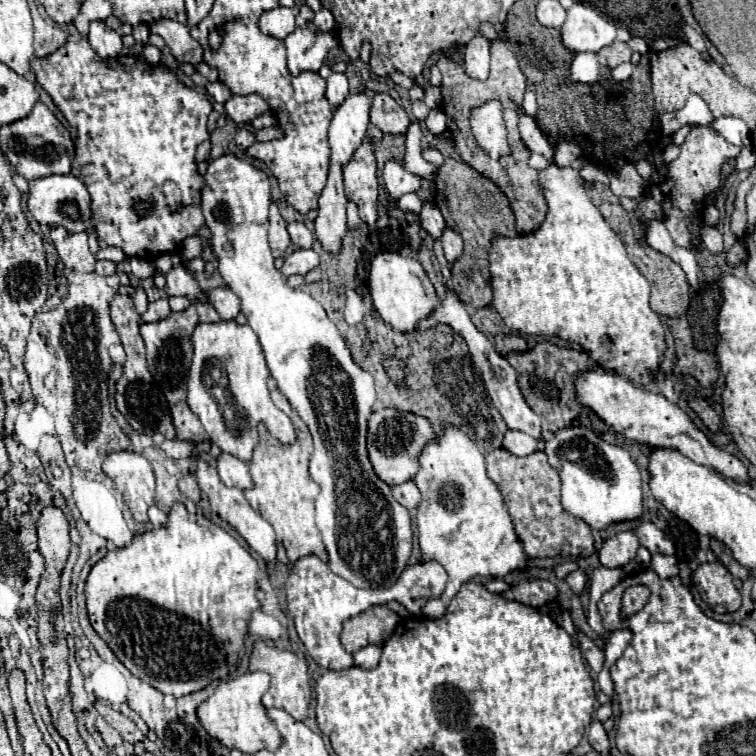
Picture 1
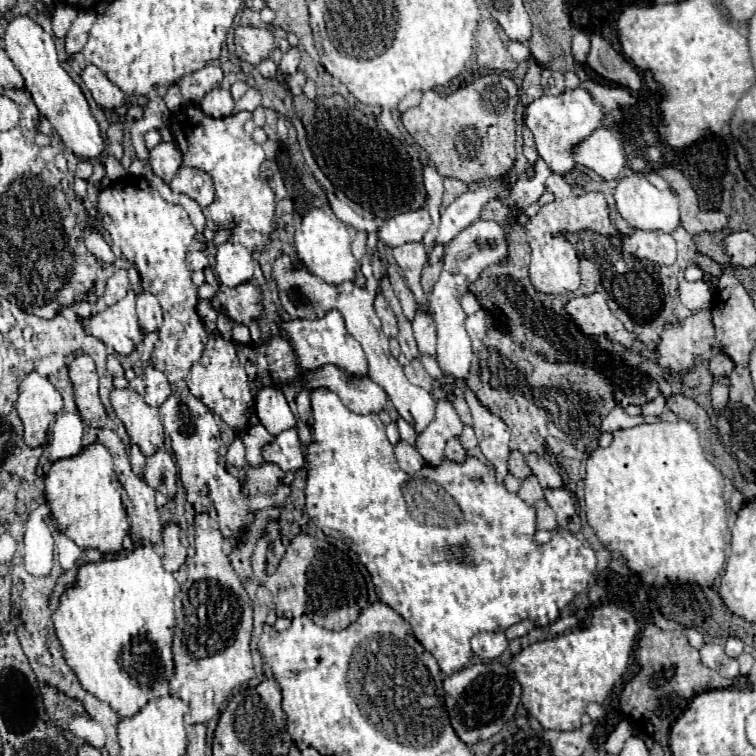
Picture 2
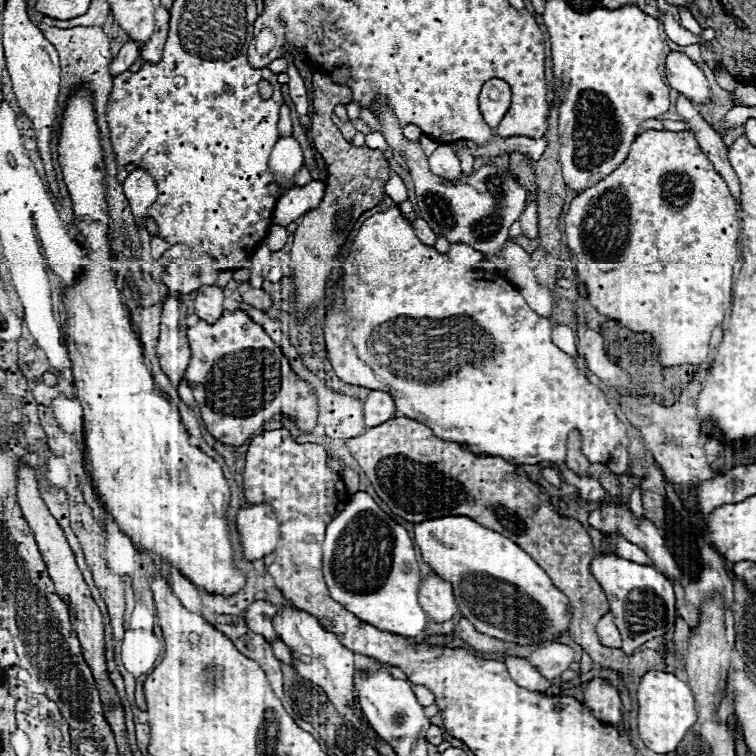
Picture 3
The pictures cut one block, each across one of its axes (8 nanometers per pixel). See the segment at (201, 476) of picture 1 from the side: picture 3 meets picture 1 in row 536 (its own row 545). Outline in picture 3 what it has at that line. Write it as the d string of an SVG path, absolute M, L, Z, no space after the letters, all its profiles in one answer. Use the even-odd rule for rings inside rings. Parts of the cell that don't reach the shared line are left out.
M256 504L238 510L236 524L246 560L260 560L274 552L280 538L280 524L270 504Z

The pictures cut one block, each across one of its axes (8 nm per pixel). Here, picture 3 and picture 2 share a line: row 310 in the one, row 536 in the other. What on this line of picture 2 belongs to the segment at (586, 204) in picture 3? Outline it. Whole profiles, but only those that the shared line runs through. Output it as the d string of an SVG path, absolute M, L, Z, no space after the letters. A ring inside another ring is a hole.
M676 420L676 422L652 422L652 424L638 424L634 428L626 428L626 430L614 430L612 432L612 444L608 448L596 448L594 452L588 454L586 458L586 480L584 480L584 500L586 500L586 518L588 524L594 528L598 540L602 544L606 544L610 548L610 552L614 554L614 558L618 558L624 566L628 566L630 570L634 570L636 574L642 576L642 582L652 588L652 586L662 586L668 582L696 582L702 588L712 586L716 576L722 572L724 568L724 560L726 560L726 502L724 502L724 476L720 474L720 470L716 470L704 456L704 450L700 446L698 440L698 432L694 430L694 426L686 420Z

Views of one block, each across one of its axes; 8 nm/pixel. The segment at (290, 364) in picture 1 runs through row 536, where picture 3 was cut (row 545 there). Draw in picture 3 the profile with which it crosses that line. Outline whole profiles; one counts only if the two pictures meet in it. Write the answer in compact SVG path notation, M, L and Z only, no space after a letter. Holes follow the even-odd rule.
M356 492L350 496L346 508L328 524L322 552L324 580L338 604L360 620L404 638L424 632L428 616L418 604L420 570L412 540L370 494Z

